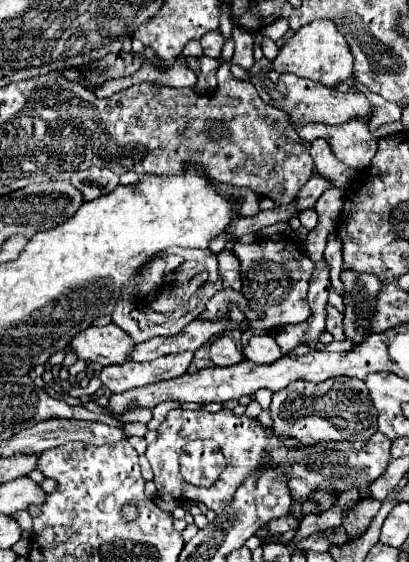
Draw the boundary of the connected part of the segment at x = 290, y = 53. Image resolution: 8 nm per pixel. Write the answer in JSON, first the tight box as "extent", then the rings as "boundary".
{"extent":[271,21,353,89],"boundary":[[[313,21],[301,27],[291,39],[283,43],[279,55],[271,61],[271,67],[277,73],[295,73],[297,77],[305,77],[335,89],[339,83],[351,77],[353,55],[349,51],[349,45],[345,43],[345,37],[337,33],[337,27],[331,21]]]}

